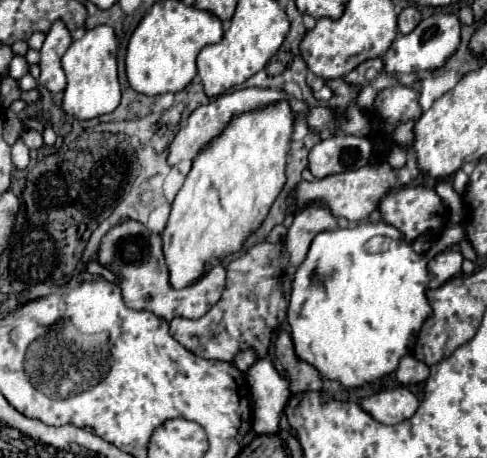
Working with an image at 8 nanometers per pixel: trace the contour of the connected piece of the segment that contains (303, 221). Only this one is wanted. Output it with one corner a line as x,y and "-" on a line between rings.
310,204
310,206
302,208
294,216
294,222
288,228
288,236
286,236
290,266
298,268
302,264
302,260
306,258
306,252
310,248
310,242
316,234
334,230
334,228
336,228
336,218
330,214
330,210
326,206

